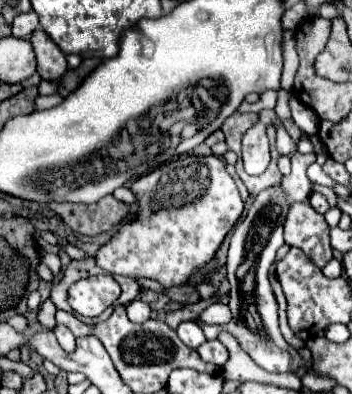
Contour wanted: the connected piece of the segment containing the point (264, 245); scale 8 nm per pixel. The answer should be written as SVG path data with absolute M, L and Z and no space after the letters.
M273 185L269 189L263 189L251 209L247 211L245 219L241 219L233 233L231 233L231 245L229 245L229 259L227 259L227 279L231 283L231 295L229 295L229 309L233 313L231 321L225 325L203 325L207 339L217 339L221 331L231 333L243 351L265 371L285 373L285 371L297 371L307 365L307 361L299 355L295 347L291 347L277 323L277 301L269 283L269 267L275 261L277 249L285 243L283 241L283 223L287 217L289 203L287 193L281 185Z

